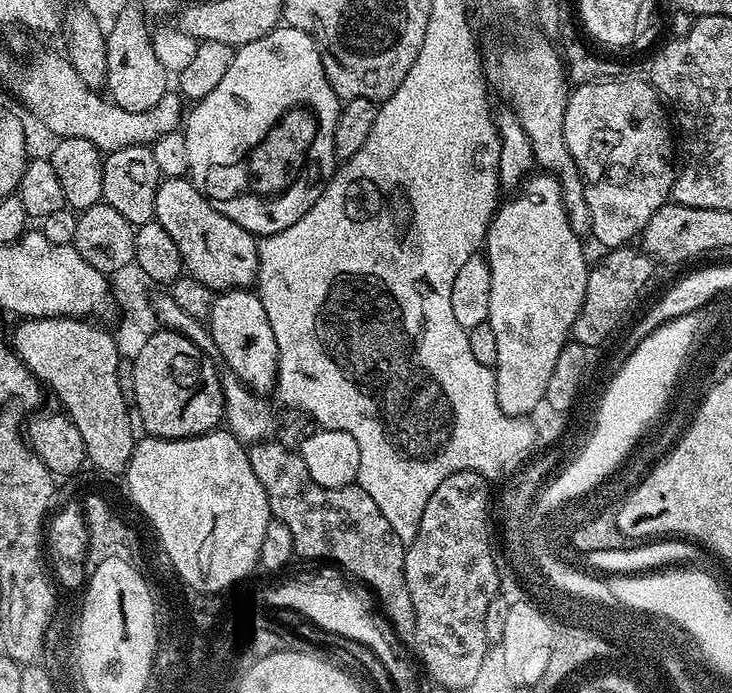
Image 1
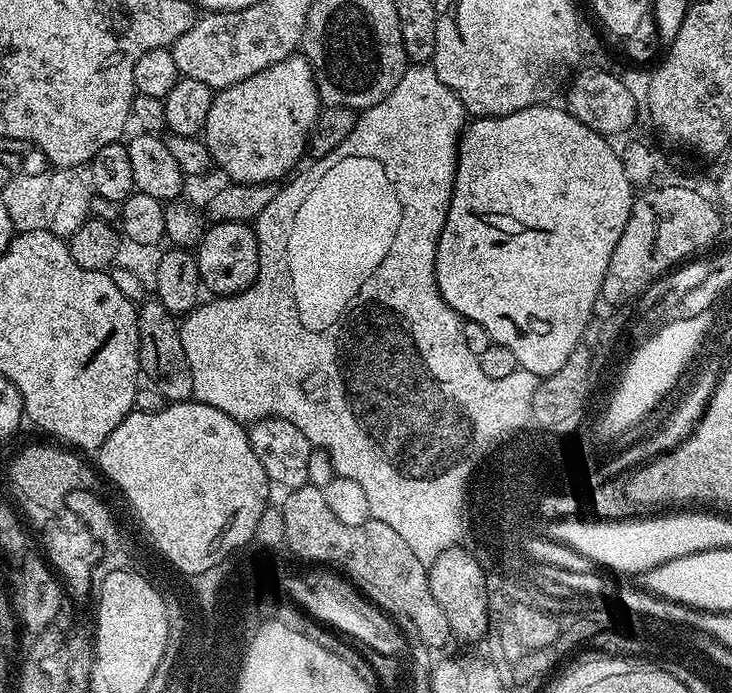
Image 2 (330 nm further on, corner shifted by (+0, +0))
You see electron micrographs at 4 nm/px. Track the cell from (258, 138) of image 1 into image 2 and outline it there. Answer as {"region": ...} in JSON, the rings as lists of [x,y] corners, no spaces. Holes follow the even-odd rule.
{"region":[[[293,54],[234,86],[219,89],[212,97],[202,139],[210,150],[213,165],[217,169],[221,168],[229,176],[229,181],[237,184],[275,185],[297,167],[295,164],[300,159],[305,159],[308,136],[321,111],[320,95],[316,89],[312,67],[303,54]]]}

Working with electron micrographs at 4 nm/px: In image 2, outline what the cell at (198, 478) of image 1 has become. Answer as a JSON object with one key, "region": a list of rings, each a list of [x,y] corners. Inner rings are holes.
{"region":[[[195,398],[169,403],[157,412],[137,412],[133,410],[116,427],[114,434],[110,434],[110,438],[106,438],[106,442],[102,442],[102,446],[98,449],[98,456],[100,456],[101,468],[99,468],[99,471],[105,477],[114,477],[120,484],[123,484],[124,491],[132,498],[132,503],[140,509],[140,515],[144,517],[144,523],[148,524],[148,528],[152,529],[152,534],[156,536],[156,540],[160,541],[160,547],[164,548],[168,556],[182,568],[206,568],[209,564],[213,564],[213,561],[225,556],[228,549],[244,547],[255,537],[258,518],[262,518],[262,510],[269,507],[270,504],[270,500],[268,500],[270,481],[266,470],[262,470],[262,462],[258,462],[258,454],[254,454],[254,450],[250,446],[250,438],[245,425],[241,421],[230,418],[230,414],[222,414],[222,410],[214,410],[214,406],[201,404]]]}

